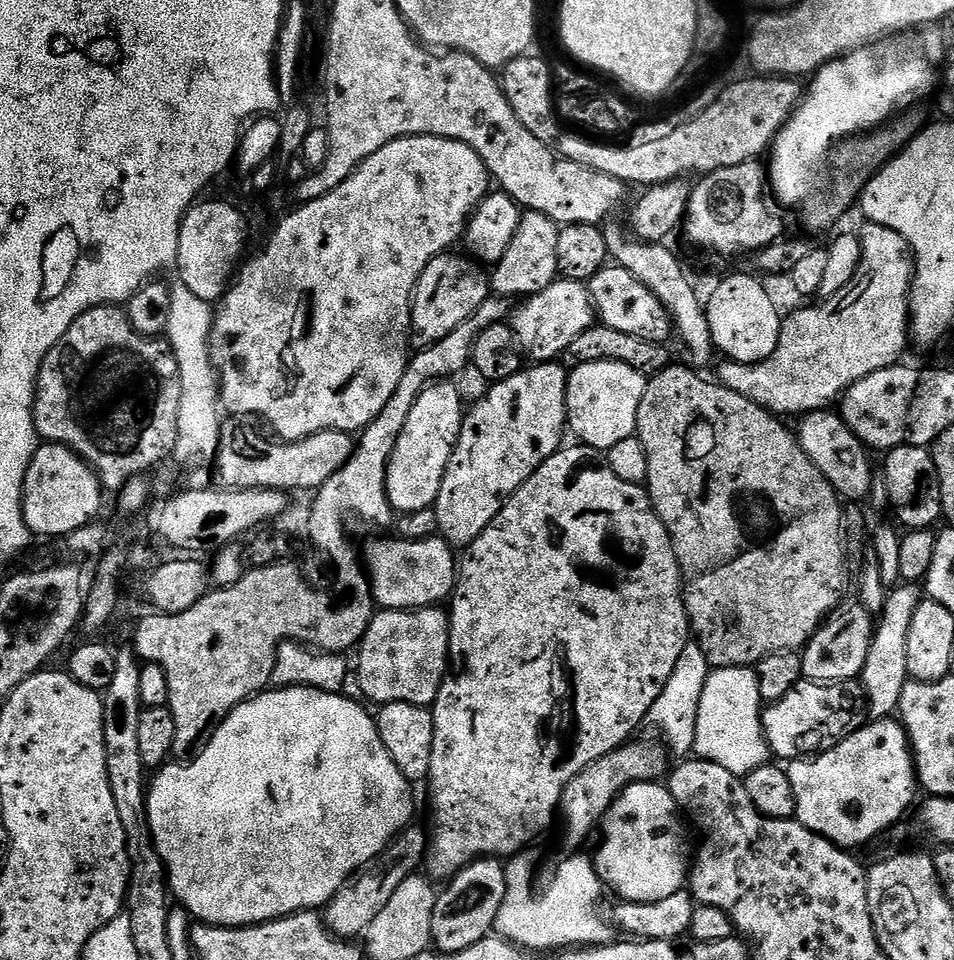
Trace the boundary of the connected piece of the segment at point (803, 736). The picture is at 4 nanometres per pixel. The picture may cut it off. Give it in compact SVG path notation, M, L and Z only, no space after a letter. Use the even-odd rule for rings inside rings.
M801 682L786 698L769 703L763 713L771 751L775 755L777 752L784 762L811 758L838 746L847 736L857 732L869 716L866 693L856 682L829 685Z

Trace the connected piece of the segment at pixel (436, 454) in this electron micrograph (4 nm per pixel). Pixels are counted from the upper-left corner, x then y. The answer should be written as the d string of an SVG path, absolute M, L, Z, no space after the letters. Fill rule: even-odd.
M437 382L430 385L410 410L410 418L406 418L406 426L402 426L402 434L398 434L398 446L394 446L394 454L390 454L388 473L386 474L386 494L392 503L393 513L426 512L435 505L438 494L442 490L442 480L448 469L448 463L456 443L460 437L460 427L464 425L466 404L460 401L460 392L452 382Z

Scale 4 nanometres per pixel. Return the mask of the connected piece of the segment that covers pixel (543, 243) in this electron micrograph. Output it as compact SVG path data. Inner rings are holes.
M525 211L518 222L518 230L506 246L506 254L490 272L490 288L497 297L527 298L546 290L558 278L558 238L561 225L556 224L546 214Z

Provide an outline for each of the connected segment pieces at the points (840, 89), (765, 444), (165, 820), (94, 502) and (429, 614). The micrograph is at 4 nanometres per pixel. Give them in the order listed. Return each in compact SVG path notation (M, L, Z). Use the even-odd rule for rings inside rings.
M885 38L824 65L811 77L812 85L809 88L807 85L799 106L772 143L772 164L767 165L771 195L781 209L793 208L800 212L801 222L812 232L824 232L834 227L854 208L872 177L918 131L916 123L920 120L920 112L916 108L931 98L936 88L937 69L919 51L907 52L896 42Z
M676 362L669 363L668 367L663 368L657 376L649 379L646 386L646 394L642 394L642 406L638 406L638 426L636 427L636 437L642 442L642 446L646 446L646 462L650 462L650 470L648 471L648 483L646 485L648 496L652 500L652 506L656 513L660 516L660 521L664 523L664 529L668 531L668 537L672 540L672 549L676 555L676 561L680 564L680 574L682 577L682 595L684 598L684 606L688 609L688 623L691 631L694 633L695 639L701 646L701 650L705 652L709 664L713 669L718 668L752 668L760 664L767 656L777 654L796 654L808 647L814 633L820 629L821 624L832 615L835 608L839 608L845 599L844 591L848 588L848 560L844 557L844 544L846 545L846 512L842 505L841 497L837 496L835 489L832 488L830 482L818 470L818 466L807 456L806 450L797 440L797 433L791 428L788 429L783 419L777 418L773 413L768 412L765 408L760 408L750 398L746 398L742 394L738 394L734 390L730 390L726 385L719 382L711 384L708 380L703 380L696 372L691 372L688 368Z
M273 687L271 690L265 690L252 697L251 700L246 700L244 703L234 709L234 711L224 719L223 722L215 729L212 741L208 744L208 749L197 758L193 764L175 764L169 762L155 773L154 779L151 781L148 790L148 827L150 829L151 839L154 841L160 857L164 859L166 869L166 879L171 895L180 899L179 907L187 912L189 917L196 916L201 925L211 926L213 928L249 928L251 924L266 924L271 920L281 920L283 916L293 916L296 912L310 912L313 910L323 909L325 906L332 903L341 888L349 883L361 870L369 867L373 862L380 859L383 852L388 851L388 845L413 823L412 815L416 812L416 800L412 797L413 785L404 777L402 770L398 770L398 766L394 762L394 758L390 758L390 754L386 750L386 746L380 737L380 731L376 725L373 713L367 712L363 708L364 704L349 700L347 696L341 693L328 693L322 689L312 687Z
M41 443L24 479L24 521L33 537L67 538L74 530L93 523L104 504L106 489L100 477L73 448Z
M440 606L377 611L360 640L359 652L358 675L368 700L372 699L376 706L394 702L431 706L450 676L452 622L449 613Z

